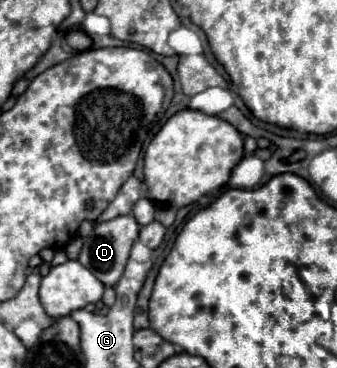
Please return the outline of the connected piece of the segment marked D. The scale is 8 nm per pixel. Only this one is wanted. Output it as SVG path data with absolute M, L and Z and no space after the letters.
M132 214L118 216L108 222L100 222L96 224L94 232L88 238L84 238L84 246L78 256L78 262L86 266L104 286L114 286L124 272L124 266L130 258L130 248L136 242L136 238L138 238L138 222L134 220Z

